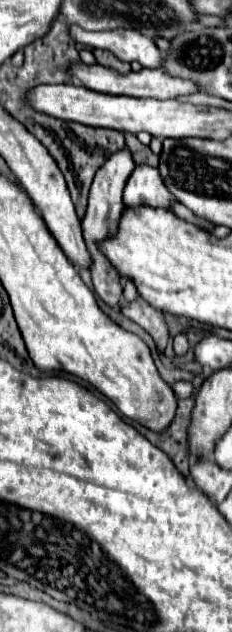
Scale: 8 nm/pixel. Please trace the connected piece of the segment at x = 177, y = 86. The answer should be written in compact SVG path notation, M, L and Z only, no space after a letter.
M77 63L75 67L71 67L71 77L73 77L75 85L83 85L83 87L87 87L87 89L91 89L91 91L109 93L109 95L177 99L177 97L183 97L183 95L201 93L199 87L195 87L195 83L191 83L191 81L187 81L187 79L179 79L179 77L167 75L167 71L163 71L163 69L141 69L141 71L119 73L119 71L111 71L109 67L103 67L103 65L85 65L85 63Z

